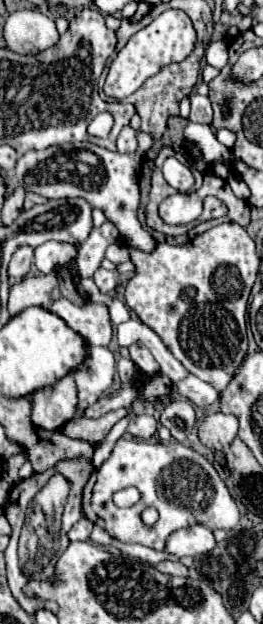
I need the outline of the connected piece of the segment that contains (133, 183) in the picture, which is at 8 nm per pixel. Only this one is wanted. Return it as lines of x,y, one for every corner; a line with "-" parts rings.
139,131
139,149
135,153
113,153
91,143
67,143
57,147
47,147
41,151
27,151
17,161
17,179
25,191
43,195
47,199
63,197
83,197
93,207
101,209
105,217
119,229
127,247
151,253
157,247
155,237
143,229
137,209
139,209
139,167
143,155
151,147
151,135

